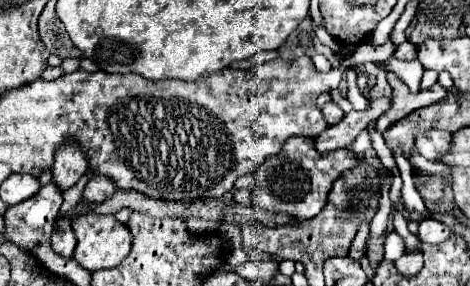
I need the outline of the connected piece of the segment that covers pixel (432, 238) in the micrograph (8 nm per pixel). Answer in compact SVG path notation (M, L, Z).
M422 219L420 221L420 233L418 233L420 241L426 241L426 243L432 243L432 245L438 245L442 241L446 241L446 237L450 237L450 227L436 221L436 219Z

